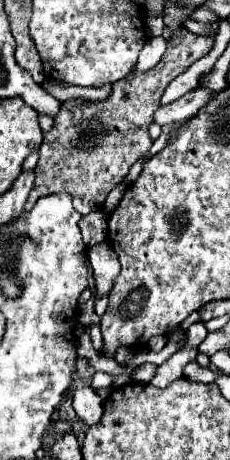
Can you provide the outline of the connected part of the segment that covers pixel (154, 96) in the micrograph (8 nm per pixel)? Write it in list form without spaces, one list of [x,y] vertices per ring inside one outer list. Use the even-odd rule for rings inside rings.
[[[183,29],[179,37],[167,39],[167,51],[151,71],[115,81],[113,93],[105,101],[65,101],[55,117],[53,129],[45,133],[39,147],[35,187],[25,203],[25,211],[29,211],[39,197],[61,191],[73,197],[73,207],[81,215],[101,209],[109,191],[125,179],[131,165],[151,147],[147,127],[151,125],[153,113],[161,105],[165,87],[189,65],[205,57],[213,49],[213,43],[213,37],[201,37]]]

